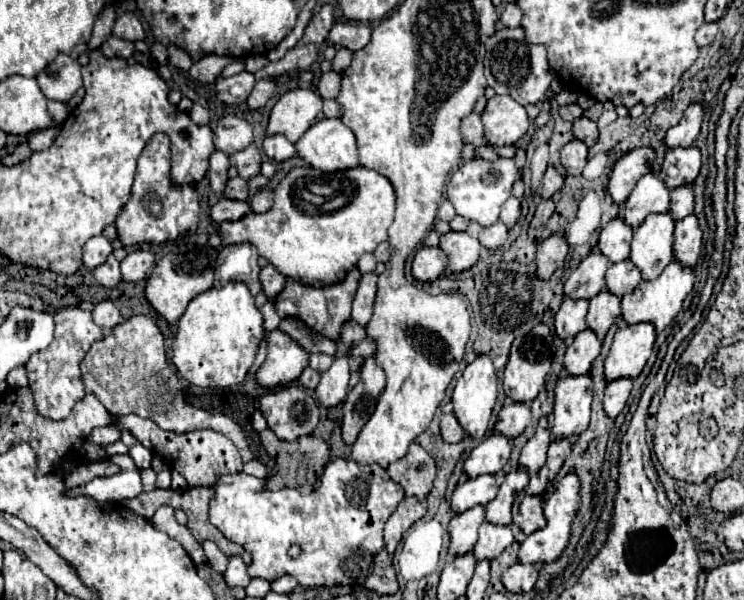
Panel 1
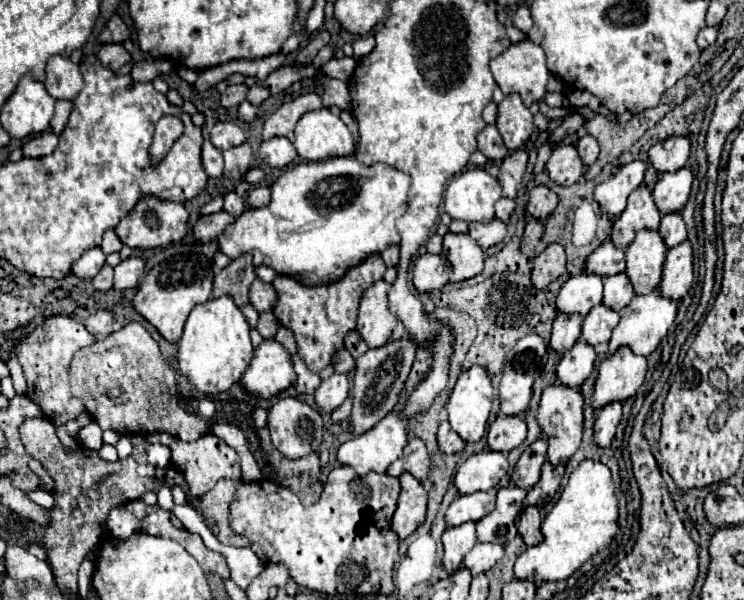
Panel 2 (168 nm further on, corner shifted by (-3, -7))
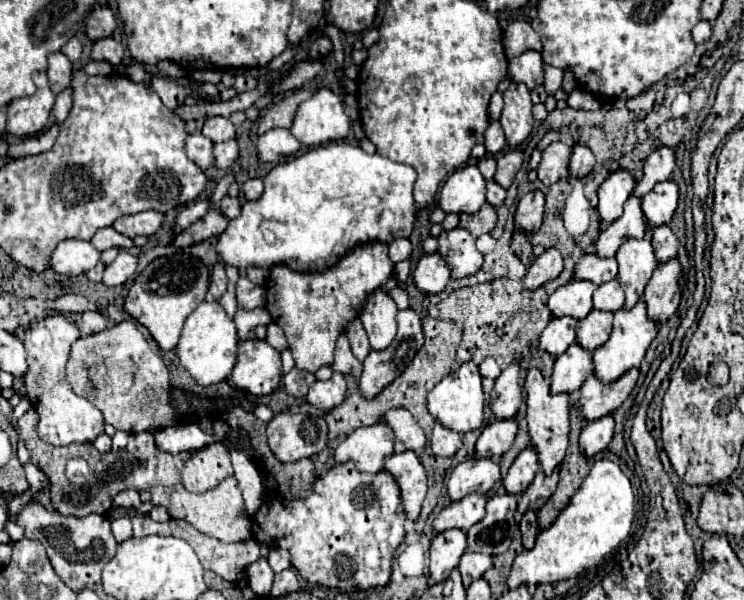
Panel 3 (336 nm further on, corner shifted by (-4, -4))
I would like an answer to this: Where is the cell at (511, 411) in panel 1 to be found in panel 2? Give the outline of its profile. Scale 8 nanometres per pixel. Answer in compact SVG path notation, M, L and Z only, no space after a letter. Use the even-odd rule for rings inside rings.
M498 415L488 429L488 447L508 453L526 439L526 421L520 415Z

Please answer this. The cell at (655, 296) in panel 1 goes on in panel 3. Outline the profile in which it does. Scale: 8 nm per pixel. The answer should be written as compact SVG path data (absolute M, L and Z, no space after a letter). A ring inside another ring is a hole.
M637 302L631 310L617 310L615 312L615 322L613 322L613 332L611 338L593 352L593 374L595 378L601 378L601 382L609 384L621 378L631 368L639 368L649 344L657 336L657 324L647 318L647 310L643 302Z

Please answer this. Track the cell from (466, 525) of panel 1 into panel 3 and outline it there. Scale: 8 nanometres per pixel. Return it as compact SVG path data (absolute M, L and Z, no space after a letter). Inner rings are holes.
M447 530L431 540L429 548L429 572L435 582L443 582L453 568L457 568L459 558L467 548L467 536L461 530Z

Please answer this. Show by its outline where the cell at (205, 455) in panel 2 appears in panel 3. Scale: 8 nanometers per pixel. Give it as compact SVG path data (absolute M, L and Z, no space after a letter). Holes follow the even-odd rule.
M211 444L199 450L191 460L185 462L181 480L189 492L207 492L219 486L227 476L233 476L229 450L225 444Z

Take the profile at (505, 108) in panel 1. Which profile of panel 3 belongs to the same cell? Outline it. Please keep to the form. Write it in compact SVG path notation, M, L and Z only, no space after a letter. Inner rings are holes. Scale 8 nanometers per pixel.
M511 82L509 88L503 92L503 112L501 112L501 126L505 132L505 140L511 148L519 146L533 128L533 116L531 116L531 98L525 84Z

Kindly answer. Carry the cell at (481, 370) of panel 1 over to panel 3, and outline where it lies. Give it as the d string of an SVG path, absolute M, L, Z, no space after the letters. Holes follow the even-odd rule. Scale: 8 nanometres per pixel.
M465 362L461 364L461 368L447 374L429 392L429 398L427 398L429 414L437 422L441 422L445 428L453 432L461 432L461 434L483 426L483 406L485 406L485 398L483 398L483 388L481 388L481 374L475 362Z

